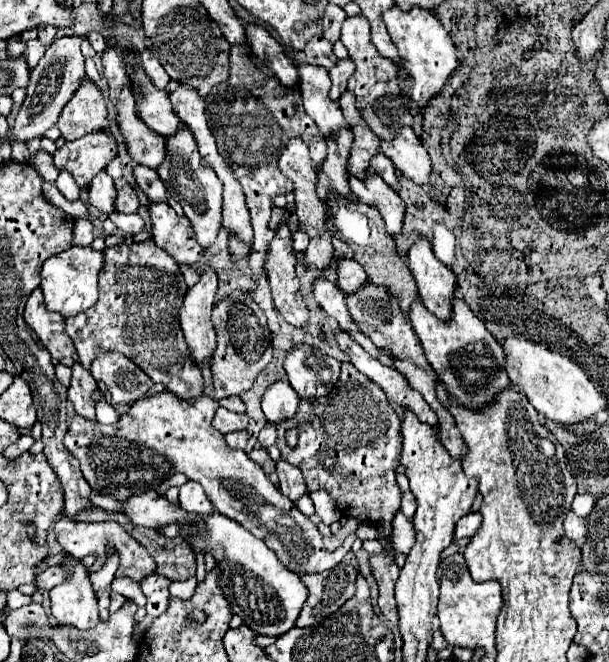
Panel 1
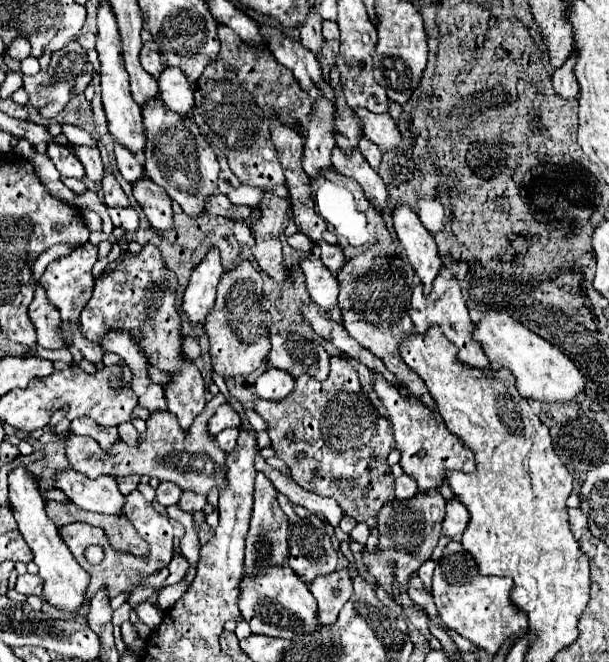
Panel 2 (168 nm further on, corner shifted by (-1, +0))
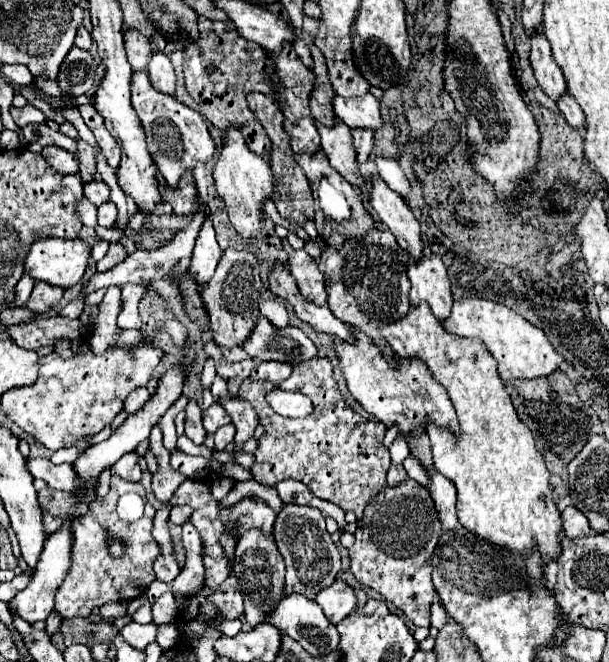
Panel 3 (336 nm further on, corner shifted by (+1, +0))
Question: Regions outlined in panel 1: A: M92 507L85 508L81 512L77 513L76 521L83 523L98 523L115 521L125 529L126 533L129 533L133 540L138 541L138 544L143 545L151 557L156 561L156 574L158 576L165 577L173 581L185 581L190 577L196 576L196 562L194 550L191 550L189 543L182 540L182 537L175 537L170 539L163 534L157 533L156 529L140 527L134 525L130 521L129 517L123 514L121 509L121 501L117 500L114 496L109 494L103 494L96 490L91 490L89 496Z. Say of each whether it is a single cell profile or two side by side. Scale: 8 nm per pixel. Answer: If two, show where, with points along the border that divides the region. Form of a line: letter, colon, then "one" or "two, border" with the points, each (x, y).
A: two, border (92, 506), (95, 505), (108, 510), (122, 512)

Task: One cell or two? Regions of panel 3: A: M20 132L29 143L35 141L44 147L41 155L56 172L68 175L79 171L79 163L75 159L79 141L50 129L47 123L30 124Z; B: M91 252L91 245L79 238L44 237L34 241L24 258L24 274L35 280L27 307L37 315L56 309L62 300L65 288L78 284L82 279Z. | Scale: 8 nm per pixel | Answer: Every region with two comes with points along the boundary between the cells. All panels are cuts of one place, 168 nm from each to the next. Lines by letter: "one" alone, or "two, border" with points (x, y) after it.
A: two, border (44, 147), (48, 144), (56, 144), (74, 154)
B: two, border (35, 280), (43, 280), (46, 283), (64, 288)

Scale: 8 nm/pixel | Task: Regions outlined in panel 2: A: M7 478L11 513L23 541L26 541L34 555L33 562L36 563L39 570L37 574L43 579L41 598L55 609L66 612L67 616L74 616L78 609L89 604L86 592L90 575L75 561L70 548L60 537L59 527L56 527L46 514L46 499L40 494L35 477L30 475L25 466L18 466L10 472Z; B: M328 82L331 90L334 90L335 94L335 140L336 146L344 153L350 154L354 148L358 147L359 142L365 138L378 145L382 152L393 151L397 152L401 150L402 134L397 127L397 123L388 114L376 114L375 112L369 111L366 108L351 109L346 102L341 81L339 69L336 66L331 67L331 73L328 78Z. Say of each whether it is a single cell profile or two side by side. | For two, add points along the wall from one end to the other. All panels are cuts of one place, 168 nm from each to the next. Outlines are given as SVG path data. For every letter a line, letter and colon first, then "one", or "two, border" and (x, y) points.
A: one
B: two, border (354, 109), (361, 123), (365, 137)

